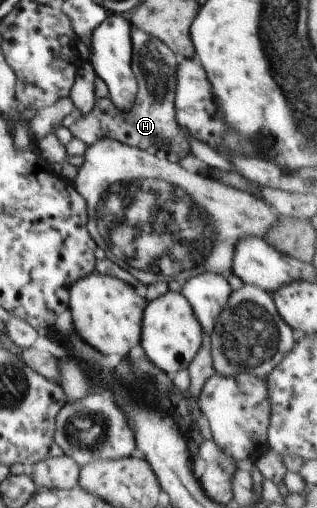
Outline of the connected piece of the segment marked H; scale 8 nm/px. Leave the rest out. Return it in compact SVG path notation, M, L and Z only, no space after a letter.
M131 28L131 38L131 68L138 86L132 108L122 111L109 97L97 98L89 114L84 115L74 108L61 121L62 126L70 130L73 138L80 139L88 147L101 139L110 138L138 149L157 151L172 160L180 161L191 154L190 142L175 120L175 91L180 58L162 40L142 30Z

